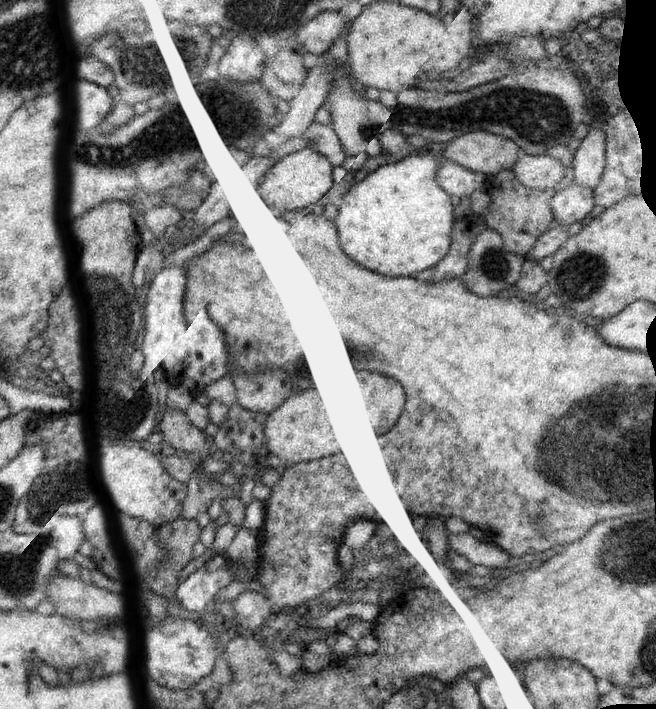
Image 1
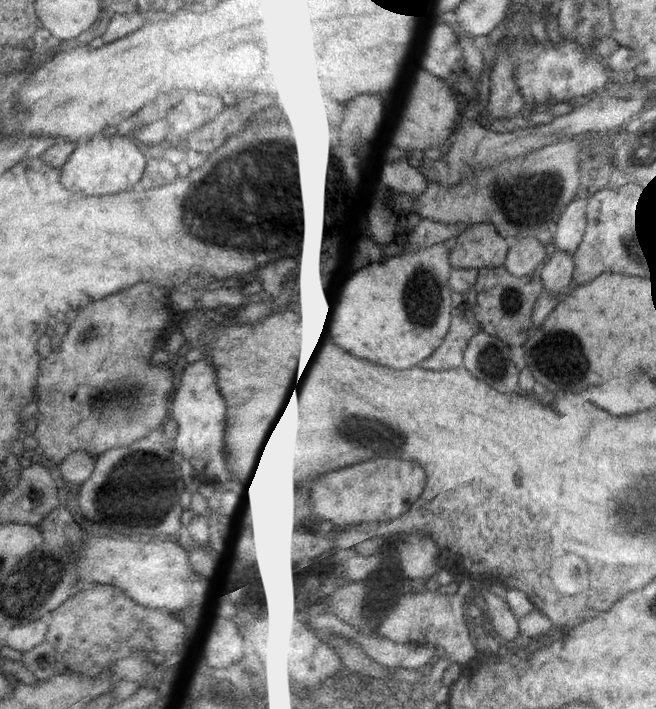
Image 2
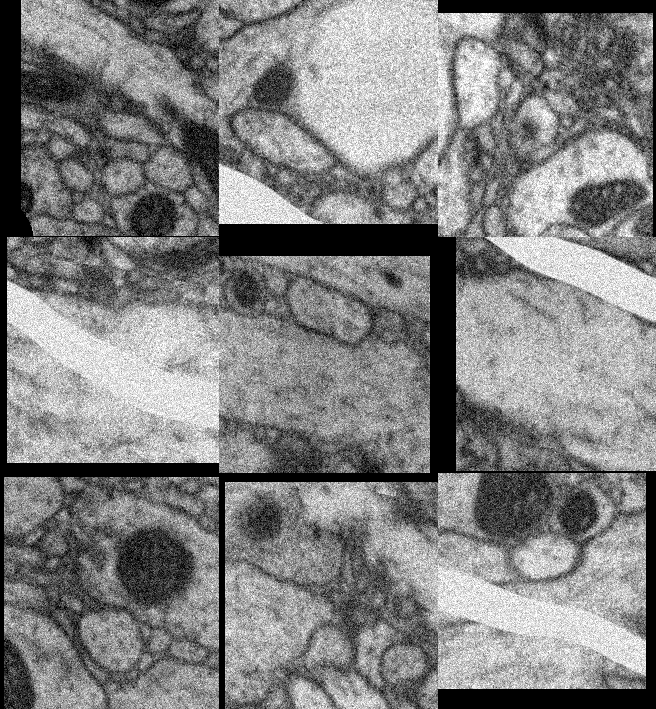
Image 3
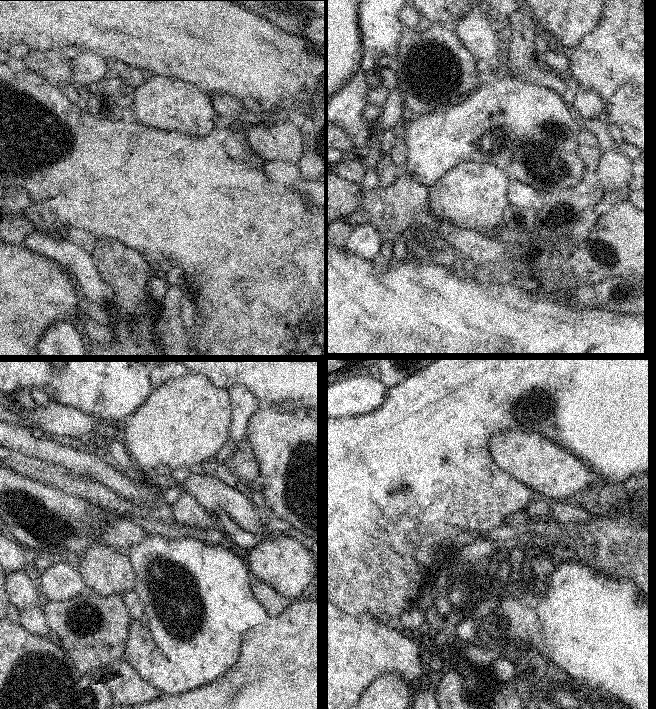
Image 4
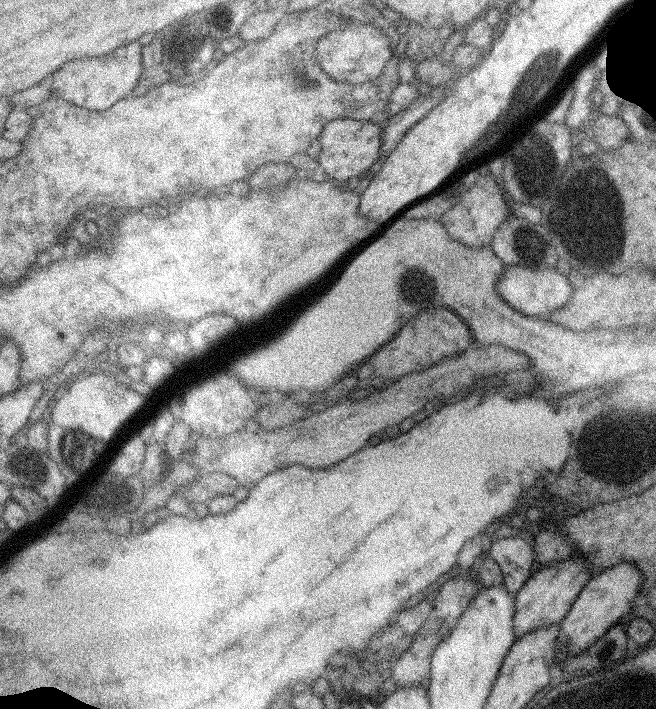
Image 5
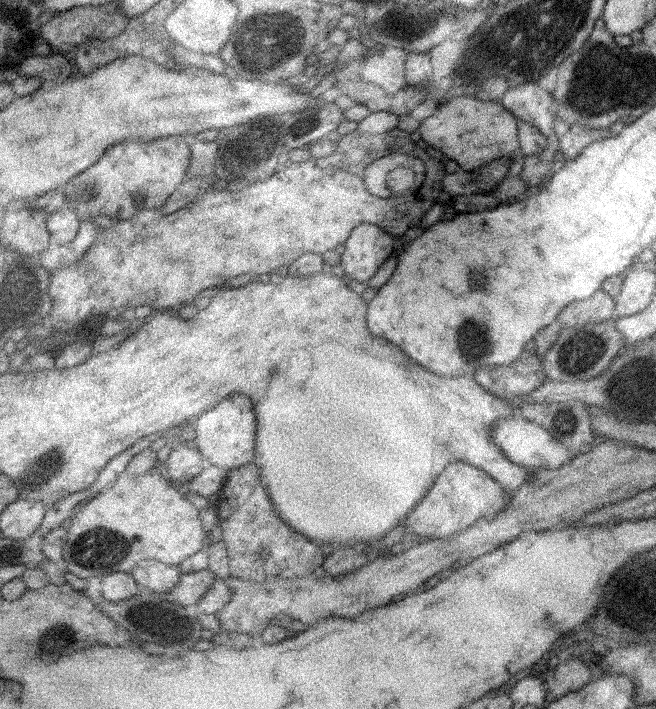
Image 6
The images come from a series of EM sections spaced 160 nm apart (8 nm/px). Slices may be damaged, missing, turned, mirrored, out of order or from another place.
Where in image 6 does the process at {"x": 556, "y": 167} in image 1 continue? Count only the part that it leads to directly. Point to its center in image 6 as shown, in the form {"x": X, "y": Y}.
{"x": 639, "y": 289}

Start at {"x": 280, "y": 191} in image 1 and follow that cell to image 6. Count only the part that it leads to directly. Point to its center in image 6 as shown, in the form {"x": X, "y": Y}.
{"x": 367, "y": 248}

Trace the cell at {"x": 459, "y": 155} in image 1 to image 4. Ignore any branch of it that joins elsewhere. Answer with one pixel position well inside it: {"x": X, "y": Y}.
{"x": 103, "y": 571}

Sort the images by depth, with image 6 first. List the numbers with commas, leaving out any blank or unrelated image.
6, 5, 3, 4, 2, 1

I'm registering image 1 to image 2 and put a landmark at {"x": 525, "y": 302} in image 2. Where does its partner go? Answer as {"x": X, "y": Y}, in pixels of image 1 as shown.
{"x": 551, "y": 216}

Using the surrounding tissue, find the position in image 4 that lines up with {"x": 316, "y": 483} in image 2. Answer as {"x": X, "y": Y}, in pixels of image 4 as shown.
{"x": 605, "y": 456}

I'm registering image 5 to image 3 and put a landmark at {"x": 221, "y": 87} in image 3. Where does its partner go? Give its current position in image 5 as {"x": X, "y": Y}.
{"x": 459, "y": 286}

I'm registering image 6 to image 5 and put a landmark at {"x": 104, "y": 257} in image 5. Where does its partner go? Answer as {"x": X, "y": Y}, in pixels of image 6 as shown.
{"x": 130, "y": 366}

